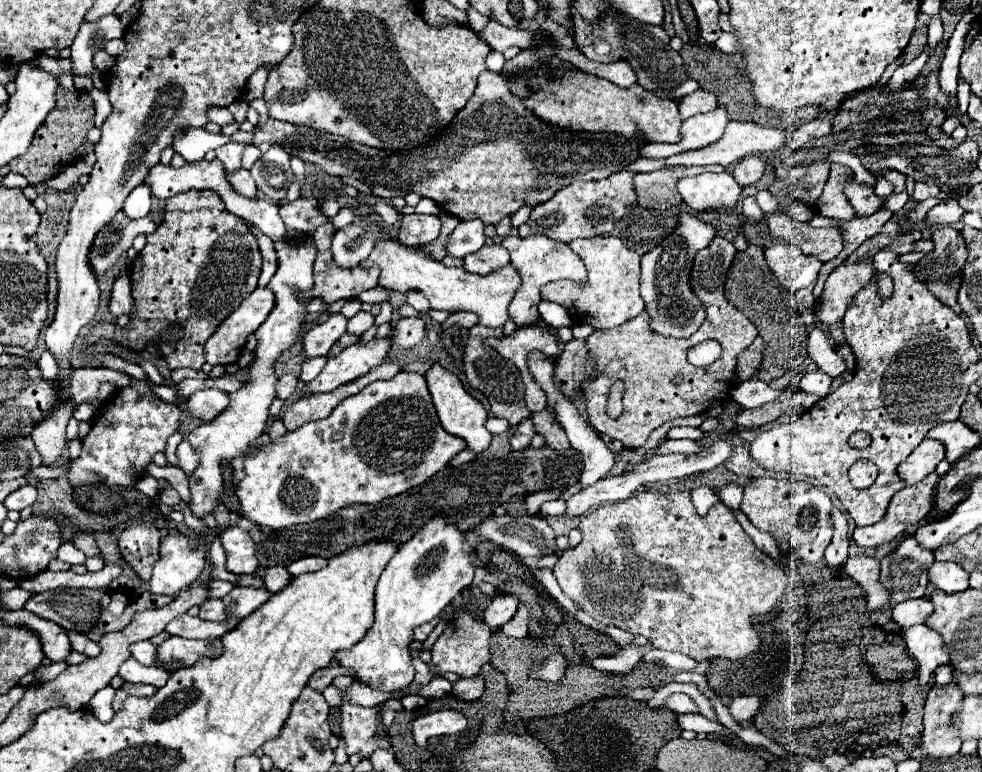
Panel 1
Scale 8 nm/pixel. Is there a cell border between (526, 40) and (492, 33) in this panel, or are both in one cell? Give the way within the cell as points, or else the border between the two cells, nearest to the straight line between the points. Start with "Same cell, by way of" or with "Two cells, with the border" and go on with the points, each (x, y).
Same cell, by way of (509, 37)

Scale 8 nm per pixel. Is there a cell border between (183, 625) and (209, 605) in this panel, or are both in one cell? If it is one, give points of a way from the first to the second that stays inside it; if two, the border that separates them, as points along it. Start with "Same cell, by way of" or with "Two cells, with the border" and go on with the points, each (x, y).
Two cells, with the border (198, 616), (198, 618), (201, 618), (202, 620), (219, 623), (226, 623), (229, 619), (233, 617)

